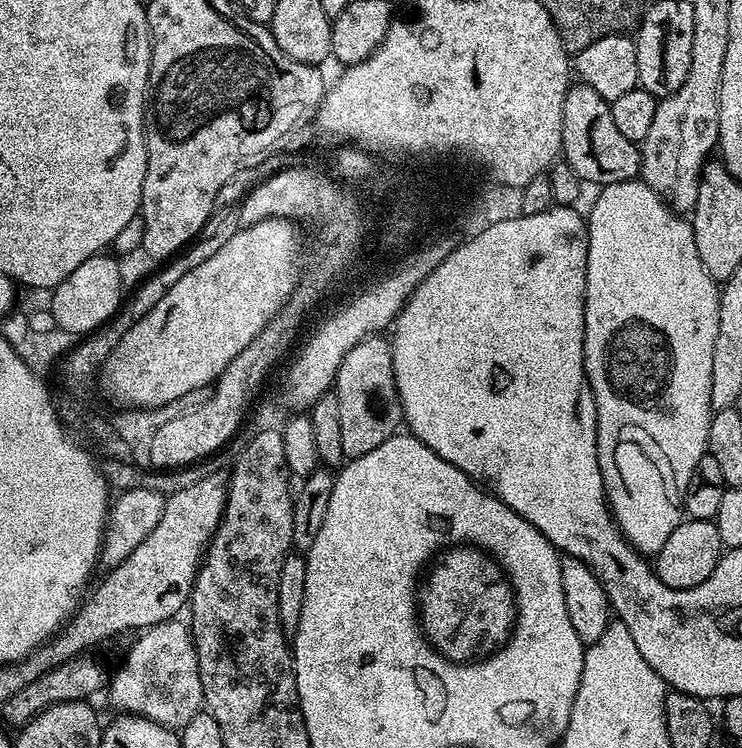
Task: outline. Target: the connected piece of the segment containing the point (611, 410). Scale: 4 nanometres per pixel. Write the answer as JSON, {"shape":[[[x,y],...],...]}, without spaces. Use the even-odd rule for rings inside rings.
{"shape":[[[637,178],[627,180],[626,182],[614,182],[613,184],[605,184],[599,189],[600,192],[596,196],[596,201],[592,204],[592,209],[586,212],[586,223],[588,226],[588,261],[586,262],[586,290],[584,291],[584,369],[588,375],[588,381],[592,387],[594,394],[594,402],[596,403],[596,433],[598,434],[598,462],[602,470],[602,478],[604,479],[604,493],[608,495],[608,507],[612,510],[612,515],[616,521],[617,528],[620,529],[625,540],[629,544],[633,544],[635,548],[645,557],[655,557],[656,553],[662,550],[662,546],[666,543],[666,538],[670,538],[670,534],[674,534],[674,530],[680,521],[685,519],[686,513],[684,508],[684,493],[687,490],[691,476],[695,472],[695,467],[708,451],[708,435],[710,434],[710,422],[712,421],[713,409],[711,406],[711,371],[714,361],[714,346],[719,334],[719,306],[721,289],[718,287],[717,281],[710,278],[710,274],[706,274],[706,266],[702,266],[702,258],[698,258],[698,246],[694,246],[694,230],[691,223],[681,213],[672,211],[667,204],[661,200],[660,195],[654,190],[650,190],[650,186],[646,186],[643,180]]]}

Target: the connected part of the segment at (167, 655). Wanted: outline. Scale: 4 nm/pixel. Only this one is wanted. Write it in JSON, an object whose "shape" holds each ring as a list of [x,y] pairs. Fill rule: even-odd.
{"shape":[[[180,618],[163,620],[143,629],[136,638],[124,656],[124,665],[111,677],[106,697],[117,713],[145,716],[163,728],[179,730],[205,707],[196,644],[189,625]]]}

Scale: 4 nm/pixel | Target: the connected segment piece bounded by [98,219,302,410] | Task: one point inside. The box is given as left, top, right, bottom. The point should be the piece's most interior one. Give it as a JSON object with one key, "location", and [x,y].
{"location":[183,344]}

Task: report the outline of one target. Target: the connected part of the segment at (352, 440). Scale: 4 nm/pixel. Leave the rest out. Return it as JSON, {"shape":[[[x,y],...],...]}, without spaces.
{"shape":[[[383,335],[368,336],[338,366],[334,391],[338,398],[339,424],[342,429],[342,450],[351,458],[370,454],[401,431],[404,411],[394,378],[392,345]]]}

